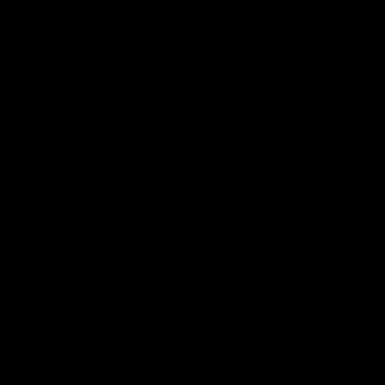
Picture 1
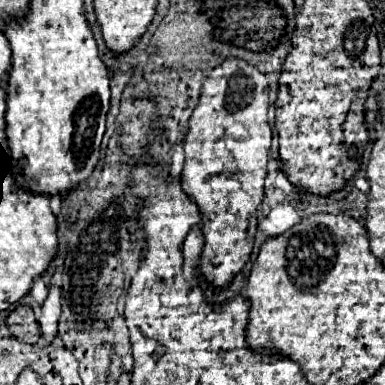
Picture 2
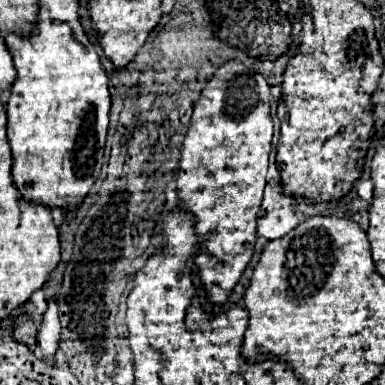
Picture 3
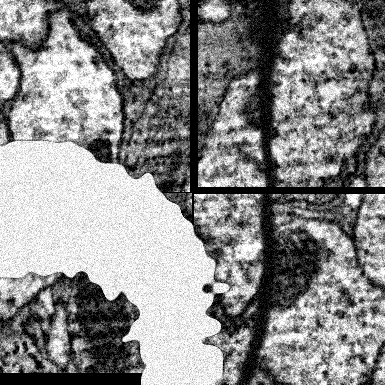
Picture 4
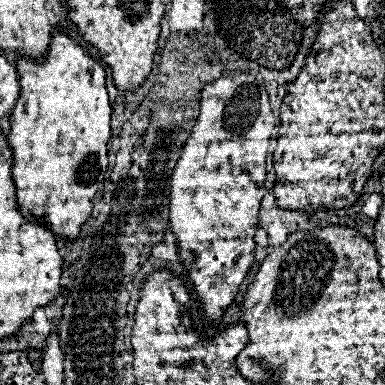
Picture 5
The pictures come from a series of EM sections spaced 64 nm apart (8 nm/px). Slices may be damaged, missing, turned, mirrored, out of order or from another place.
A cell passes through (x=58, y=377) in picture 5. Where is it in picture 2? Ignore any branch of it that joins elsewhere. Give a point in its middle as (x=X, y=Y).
(x=51, y=310)

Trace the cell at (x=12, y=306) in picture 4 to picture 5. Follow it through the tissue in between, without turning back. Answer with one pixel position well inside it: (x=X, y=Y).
(x=14, y=266)

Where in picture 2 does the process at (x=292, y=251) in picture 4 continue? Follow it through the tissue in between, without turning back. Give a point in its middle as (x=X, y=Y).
(x=317, y=295)

